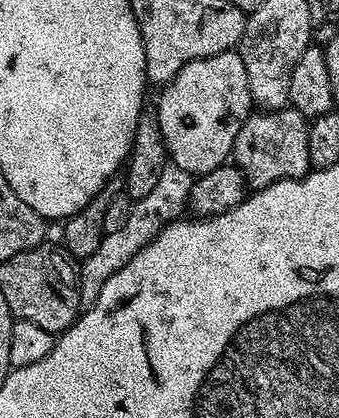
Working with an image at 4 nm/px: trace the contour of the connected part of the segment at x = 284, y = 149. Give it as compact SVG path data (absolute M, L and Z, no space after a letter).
M287 105L279 111L254 113L244 121L232 152L233 166L242 170L251 188L271 187L281 179L301 179L312 168L308 157L308 133L310 128L305 115Z

